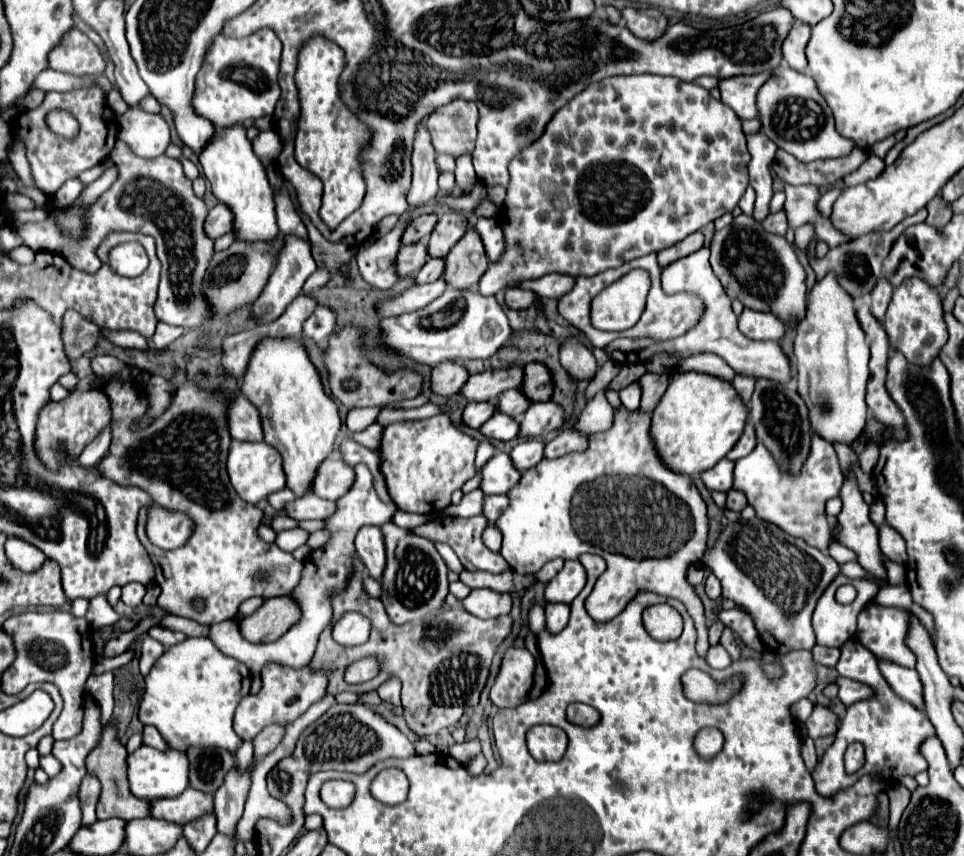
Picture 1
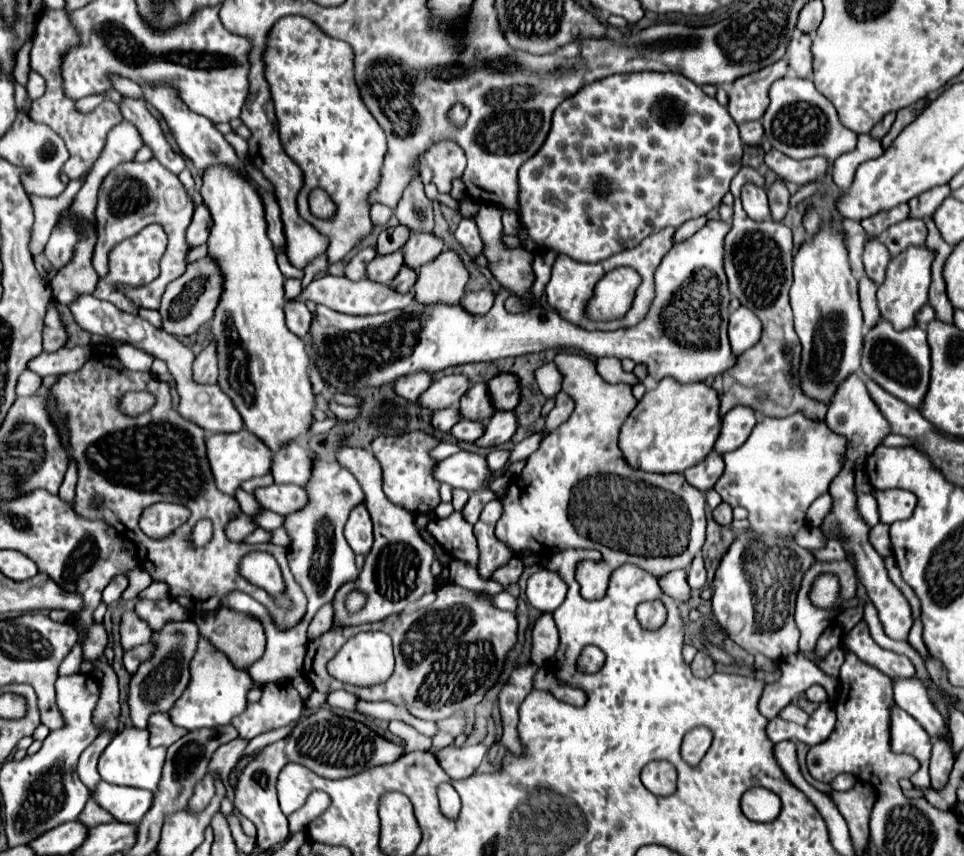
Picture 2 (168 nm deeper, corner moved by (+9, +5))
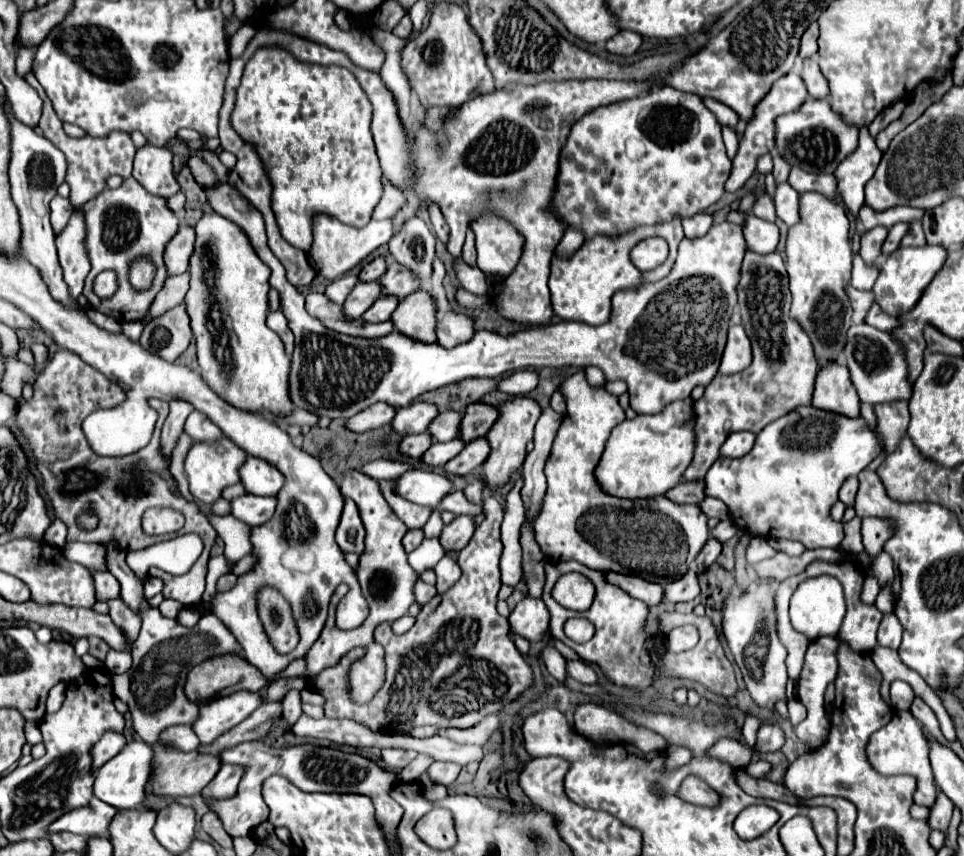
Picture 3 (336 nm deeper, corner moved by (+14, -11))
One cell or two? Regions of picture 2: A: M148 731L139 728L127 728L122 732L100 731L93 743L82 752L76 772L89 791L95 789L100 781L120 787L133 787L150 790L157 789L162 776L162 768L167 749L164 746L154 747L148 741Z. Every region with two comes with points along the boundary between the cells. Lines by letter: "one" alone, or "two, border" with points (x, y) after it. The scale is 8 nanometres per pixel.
A: two, border (116, 732), (100, 753), (97, 761), (97, 771), (101, 780)

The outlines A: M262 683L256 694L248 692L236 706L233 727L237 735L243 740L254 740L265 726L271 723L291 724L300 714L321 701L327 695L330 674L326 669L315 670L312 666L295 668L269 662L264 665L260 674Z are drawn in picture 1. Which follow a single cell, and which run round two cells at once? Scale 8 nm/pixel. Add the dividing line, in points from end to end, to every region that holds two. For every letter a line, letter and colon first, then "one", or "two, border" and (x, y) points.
A: one

